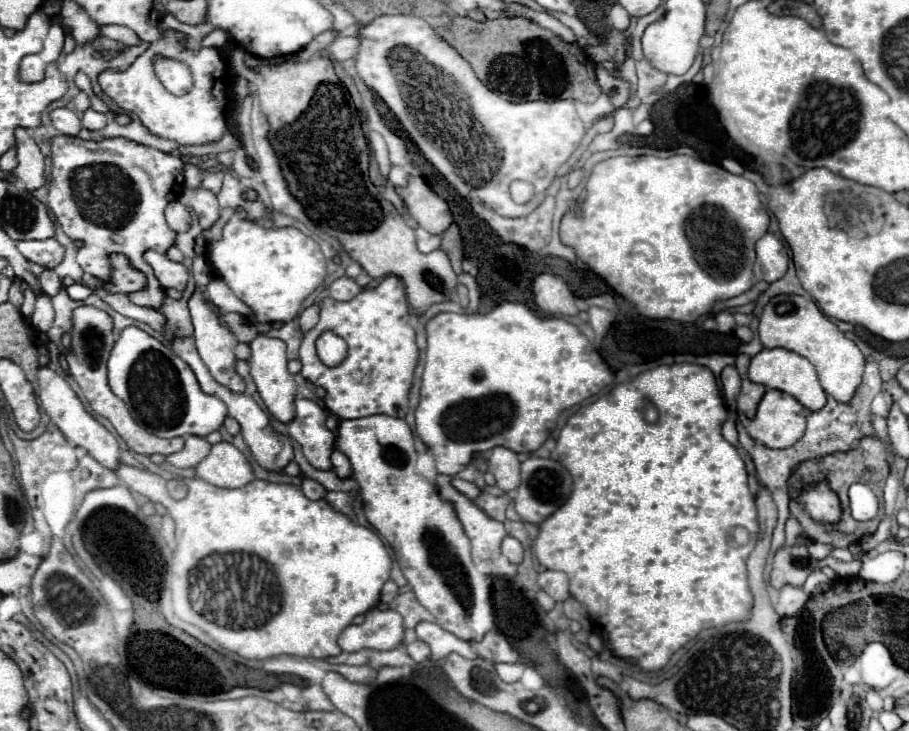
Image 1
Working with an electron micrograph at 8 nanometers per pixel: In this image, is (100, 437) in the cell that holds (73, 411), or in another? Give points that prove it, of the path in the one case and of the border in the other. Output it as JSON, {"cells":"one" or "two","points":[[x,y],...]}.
{"cells":"one","points":[[85,422]]}

